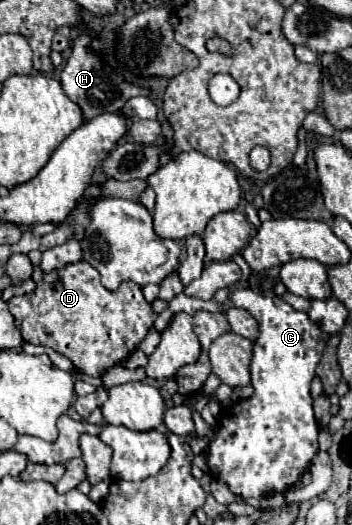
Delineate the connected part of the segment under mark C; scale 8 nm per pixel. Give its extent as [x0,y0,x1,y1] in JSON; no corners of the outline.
[207,289,329,499]

